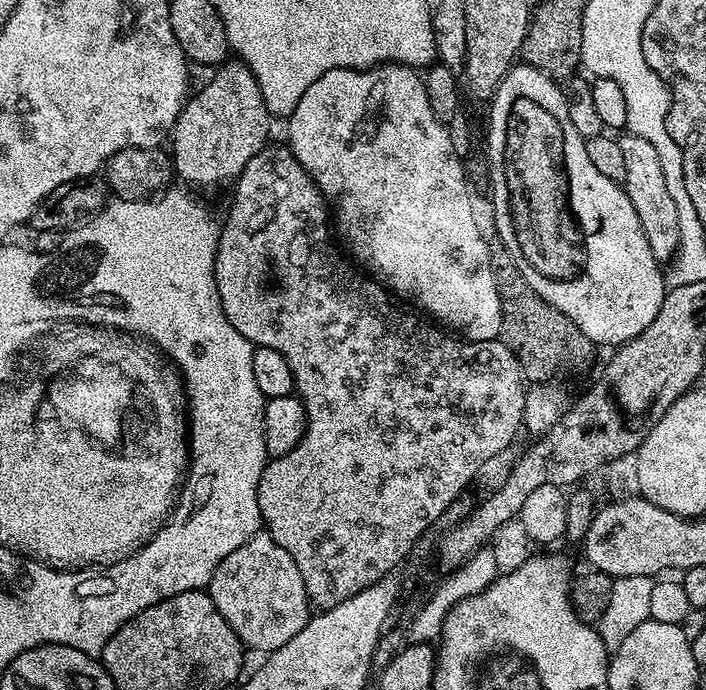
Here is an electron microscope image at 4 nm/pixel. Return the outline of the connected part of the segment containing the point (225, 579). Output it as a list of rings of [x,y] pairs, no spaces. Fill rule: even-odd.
[[[264,530],[218,562],[206,591],[214,606],[218,606],[218,614],[230,622],[234,634],[238,634],[245,649],[251,651],[252,648],[263,654],[278,651],[310,619],[308,591],[294,558]]]

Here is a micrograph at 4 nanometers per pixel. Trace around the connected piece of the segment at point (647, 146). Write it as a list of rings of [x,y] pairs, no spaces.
[[[624,134],[619,137],[619,142],[626,161],[624,193],[630,198],[630,206],[634,206],[634,214],[638,214],[638,222],[642,222],[642,234],[646,234],[646,242],[650,242],[650,254],[654,254],[658,261],[667,262],[679,253],[680,227],[678,209],[674,206],[674,198],[670,198],[666,178],[662,175],[662,162],[658,162],[658,153],[646,138]]]

